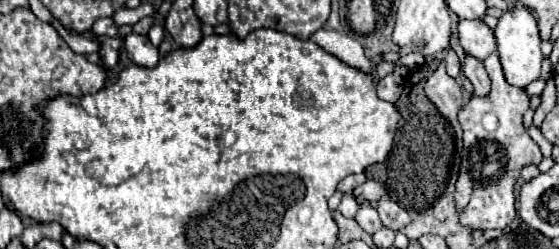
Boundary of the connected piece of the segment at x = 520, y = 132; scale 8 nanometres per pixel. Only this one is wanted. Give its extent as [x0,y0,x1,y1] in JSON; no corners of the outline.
[455,53,543,231]

